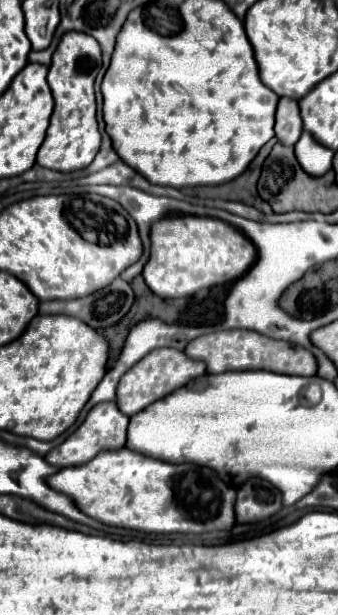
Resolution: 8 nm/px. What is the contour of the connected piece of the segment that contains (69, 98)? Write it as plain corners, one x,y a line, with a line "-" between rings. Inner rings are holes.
79,31
65,33
57,51
53,53
53,61
47,75
47,83
55,99
55,109
51,115
47,137
37,153
37,163
41,167
69,173
69,171
85,169
95,159
101,147
97,105
95,105
95,93
93,93
93,83
99,69
101,69
99,43
91,35
85,35

